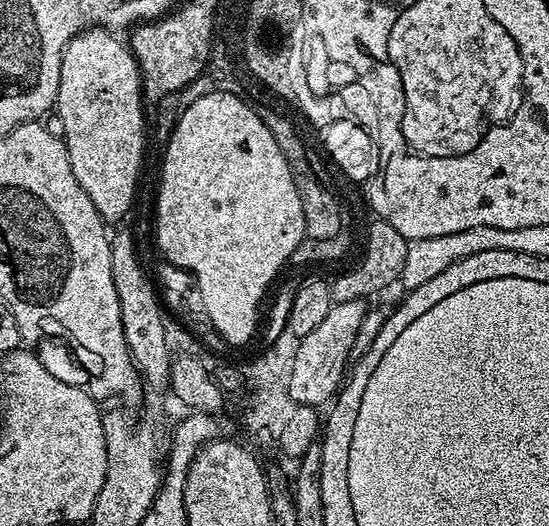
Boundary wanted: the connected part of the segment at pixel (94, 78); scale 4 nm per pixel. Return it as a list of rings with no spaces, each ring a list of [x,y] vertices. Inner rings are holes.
[[[89,28],[75,36],[64,48],[58,78],[55,115],[62,118],[63,141],[68,147],[70,166],[78,186],[90,194],[94,210],[106,222],[120,220],[136,200],[136,183],[140,180],[140,167],[144,164],[144,104],[140,86],[140,68],[132,56],[131,47],[119,40],[107,28]]]

